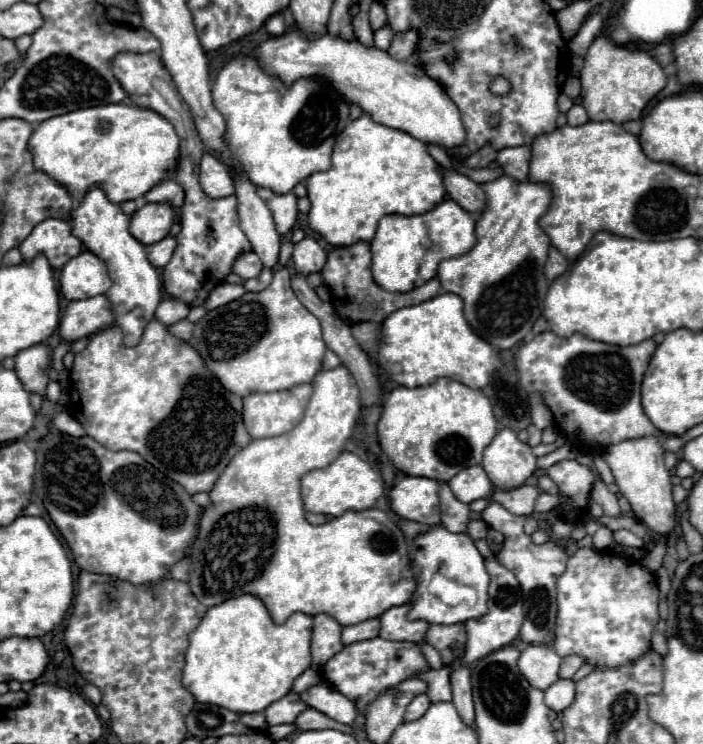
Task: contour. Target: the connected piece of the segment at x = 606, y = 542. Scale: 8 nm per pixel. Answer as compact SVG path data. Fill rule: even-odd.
M601 526L595 534L593 534L593 548L597 550L605 550L609 548L613 542L613 532L607 526Z

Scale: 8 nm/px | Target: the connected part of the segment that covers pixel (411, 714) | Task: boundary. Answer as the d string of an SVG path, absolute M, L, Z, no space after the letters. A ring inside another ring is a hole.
M419 694L411 700L411 704L407 706L407 712L405 712L405 720L407 722L413 722L413 720L419 720L427 710L429 710L431 702L427 698L427 694Z

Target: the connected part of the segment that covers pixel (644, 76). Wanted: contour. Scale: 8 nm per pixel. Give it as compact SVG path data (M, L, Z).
M599 36L593 40L583 68L579 70L581 80L581 104L589 114L589 120L609 120L623 124L629 120L639 120L645 106L655 98L667 82L661 66L643 50L631 50L613 44L609 38Z

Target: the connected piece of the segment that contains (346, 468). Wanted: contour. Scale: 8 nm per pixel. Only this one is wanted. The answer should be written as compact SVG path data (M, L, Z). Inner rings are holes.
M343 452L335 462L323 470L311 470L301 478L301 496L307 512L319 512L327 516L341 516L347 510L373 508L377 498L385 494L385 484L377 468L363 460L355 452Z

